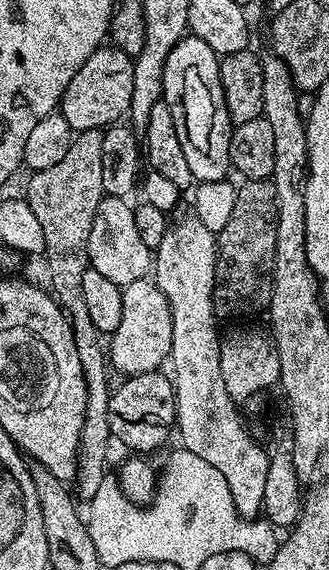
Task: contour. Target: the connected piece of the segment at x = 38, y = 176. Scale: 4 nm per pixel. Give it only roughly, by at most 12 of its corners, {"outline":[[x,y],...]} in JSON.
{"outline":[[99,129],[73,136],[26,196],[50,292],[86,379],[74,487],[107,478],[110,365],[82,299],[102,187]]}

